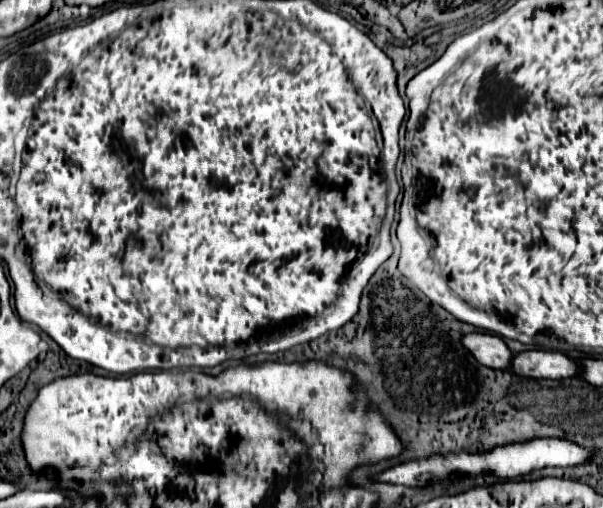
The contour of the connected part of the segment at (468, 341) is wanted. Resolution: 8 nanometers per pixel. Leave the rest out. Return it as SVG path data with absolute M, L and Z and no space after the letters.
M471 333L463 337L463 345L475 355L475 359L491 369L509 369L515 353L497 335Z

